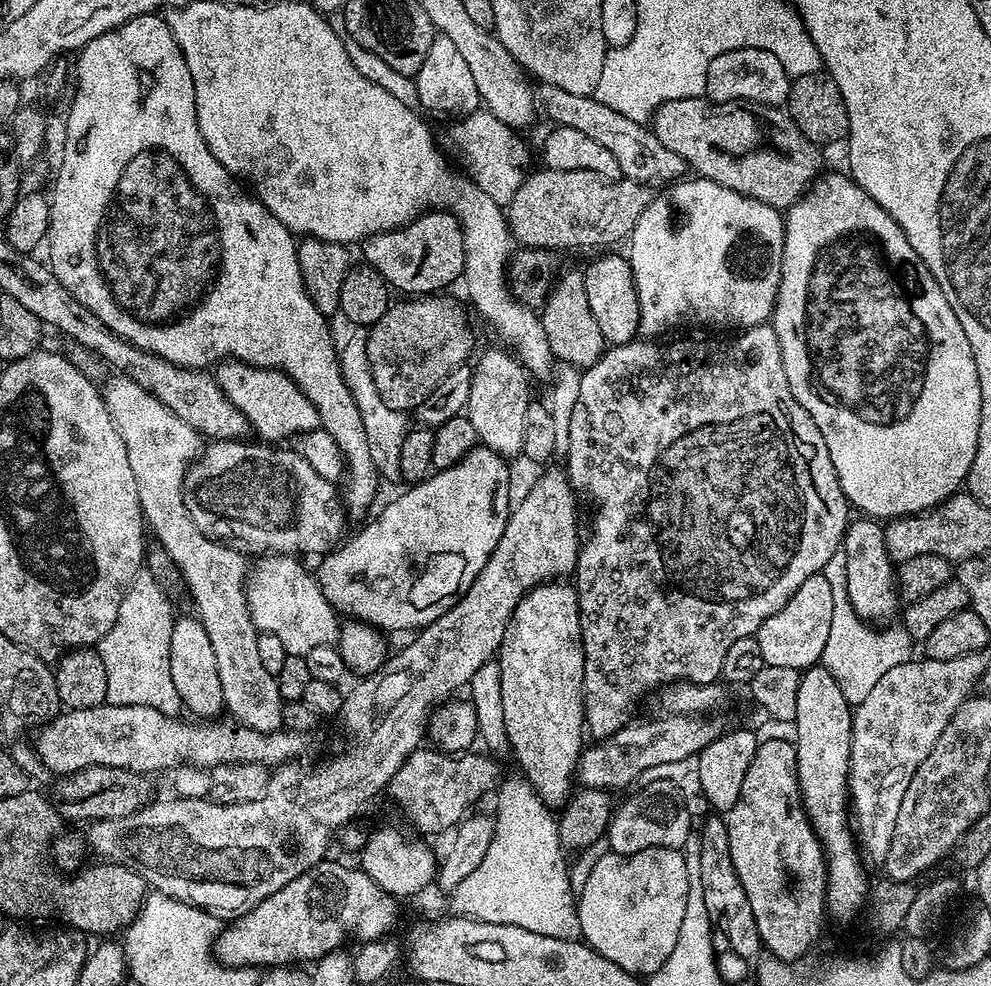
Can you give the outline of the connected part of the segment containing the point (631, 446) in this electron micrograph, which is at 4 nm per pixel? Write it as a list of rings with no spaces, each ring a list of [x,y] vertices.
[[[771,323],[755,324],[752,328],[746,328],[737,331],[737,336],[732,336],[729,340],[672,340],[669,344],[659,344],[661,341],[656,338],[637,338],[630,341],[629,344],[618,344],[609,347],[598,358],[598,362],[594,362],[591,366],[583,369],[580,373],[581,386],[579,387],[578,402],[574,405],[574,414],[571,415],[570,423],[570,448],[566,457],[566,471],[568,479],[572,481],[572,487],[577,493],[586,495],[592,498],[593,504],[596,506],[596,513],[592,516],[592,529],[587,529],[586,535],[583,537],[580,553],[576,559],[576,570],[574,573],[574,587],[576,589],[576,597],[578,598],[578,606],[580,607],[580,633],[582,634],[582,642],[584,643],[584,722],[589,733],[592,732],[597,741],[608,739],[613,736],[618,730],[625,728],[633,719],[632,716],[636,712],[636,699],[639,696],[644,696],[647,692],[652,692],[663,689],[665,686],[673,683],[669,676],[630,676],[628,668],[622,664],[622,656],[620,656],[620,648],[618,646],[618,638],[620,638],[620,626],[624,626],[624,622],[668,622],[668,630],[670,630],[670,640],[698,640],[696,642],[696,650],[692,650],[688,662],[690,662],[690,678],[687,683],[690,684],[714,684],[721,679],[718,666],[722,666],[723,660],[726,659],[726,650],[730,650],[730,642],[734,642],[737,638],[746,638],[747,636],[755,636],[756,632],[762,626],[762,622],[766,622],[766,618],[770,618],[770,614],[778,614],[778,610],[782,610],[782,606],[786,606],[786,602],[790,602],[790,598],[794,594],[794,590],[798,590],[798,586],[802,586],[802,582],[806,582],[806,578],[810,578],[814,574],[824,572],[827,569],[827,564],[832,559],[837,559],[838,553],[841,551],[844,543],[844,531],[848,529],[850,523],[850,505],[848,499],[844,496],[842,486],[838,482],[838,474],[834,470],[834,462],[830,462],[830,450],[826,450],[826,442],[822,438],[822,434],[818,430],[818,426],[814,422],[814,418],[810,418],[810,414],[806,409],[797,407],[794,394],[790,390],[790,382],[786,380],[786,366],[782,364],[782,346],[778,346],[778,334],[774,334]]]

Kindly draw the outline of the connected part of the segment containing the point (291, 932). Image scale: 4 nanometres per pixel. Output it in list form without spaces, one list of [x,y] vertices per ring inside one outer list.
[[[325,858],[306,874],[298,874],[294,882],[286,882],[282,890],[274,890],[270,898],[258,902],[254,910],[235,917],[227,926],[221,927],[216,937],[214,955],[227,968],[253,968],[255,966],[296,966],[299,960],[315,962],[326,954],[337,951],[347,936],[357,936],[357,941],[367,942],[387,937],[396,924],[397,897],[382,890],[359,867],[339,864],[333,858]]]

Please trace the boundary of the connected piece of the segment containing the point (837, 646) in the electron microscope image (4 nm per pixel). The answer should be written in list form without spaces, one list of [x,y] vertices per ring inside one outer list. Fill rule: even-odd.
[[[838,610],[834,614],[834,623],[830,626],[830,638],[826,638],[826,650],[822,657],[822,666],[834,674],[842,694],[850,705],[858,705],[870,689],[878,683],[886,670],[893,669],[913,659],[914,641],[905,628],[896,626],[893,632],[879,632],[879,627],[865,622],[851,610]]]

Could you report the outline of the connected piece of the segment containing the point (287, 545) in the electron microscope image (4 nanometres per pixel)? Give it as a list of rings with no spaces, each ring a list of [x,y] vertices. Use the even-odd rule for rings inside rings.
[[[213,440],[203,445],[196,461],[184,476],[186,510],[202,530],[202,534],[221,542],[241,540],[249,544],[256,554],[297,554],[313,552],[316,558],[333,551],[341,543],[346,521],[346,509],[341,493],[333,481],[317,474],[291,447],[269,446],[264,442],[248,444],[244,440]]]

